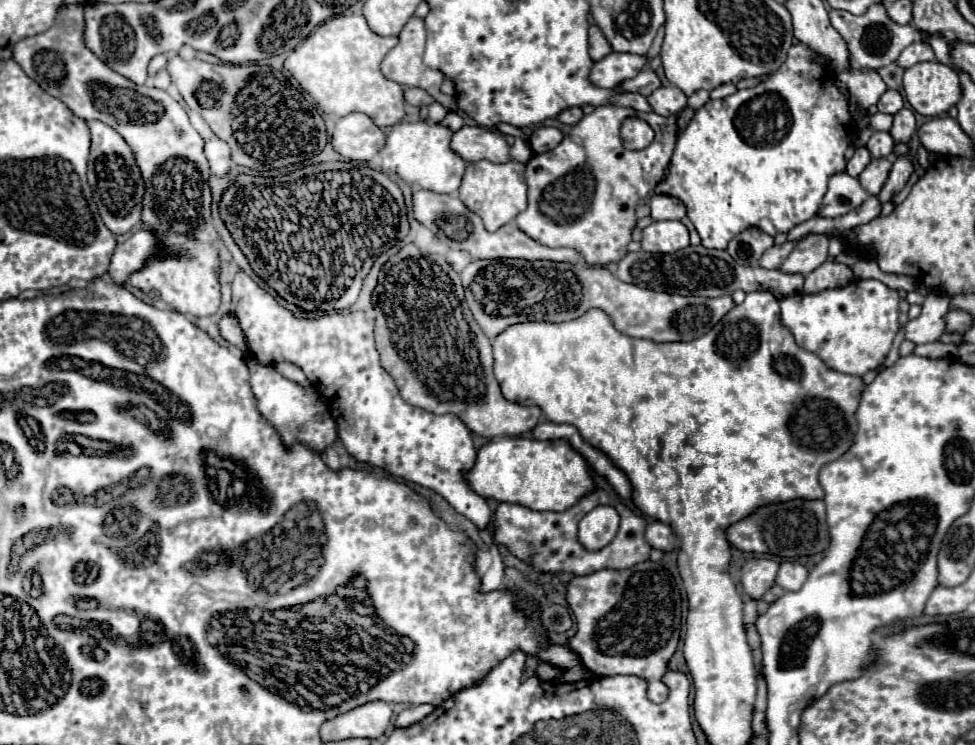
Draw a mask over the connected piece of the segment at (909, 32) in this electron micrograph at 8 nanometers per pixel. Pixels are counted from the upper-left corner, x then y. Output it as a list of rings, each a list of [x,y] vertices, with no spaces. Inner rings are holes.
[[[875,4],[869,10],[877,10],[877,16],[873,12],[865,12],[861,16],[855,16],[847,10],[829,10],[829,20],[831,26],[843,36],[843,40],[847,42],[849,48],[849,62],[851,68],[873,68],[879,70],[883,66],[889,66],[895,62],[895,58],[899,58],[899,54],[913,42],[923,40],[925,36],[933,36],[929,32],[919,32],[915,26],[907,24],[907,26],[899,26],[895,24],[891,18],[887,18],[885,6],[883,4]]]

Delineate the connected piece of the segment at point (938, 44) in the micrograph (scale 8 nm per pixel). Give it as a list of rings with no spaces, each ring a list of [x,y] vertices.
[[[933,36],[933,38],[925,38],[925,40],[933,46],[935,56],[937,56],[939,62],[943,62],[943,64],[947,64],[947,66],[953,66],[953,64],[951,64],[951,56],[949,56],[949,44],[947,44],[943,38]]]

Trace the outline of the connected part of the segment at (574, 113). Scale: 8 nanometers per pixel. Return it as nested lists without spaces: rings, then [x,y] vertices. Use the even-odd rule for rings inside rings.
[[[567,108],[567,110],[563,110],[559,114],[559,120],[565,122],[565,124],[569,124],[569,126],[573,126],[575,122],[579,122],[581,118],[583,118],[583,110],[581,108]]]

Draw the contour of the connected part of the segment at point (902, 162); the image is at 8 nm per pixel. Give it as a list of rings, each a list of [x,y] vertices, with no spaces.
[[[897,144],[895,150],[893,150],[893,154],[895,154],[897,158],[895,158],[895,162],[893,162],[891,174],[889,174],[889,178],[887,178],[885,186],[883,186],[883,190],[881,190],[879,196],[877,196],[881,204],[889,202],[895,194],[899,194],[899,192],[905,188],[905,184],[907,184],[907,180],[909,180],[909,176],[911,176],[911,172],[913,172],[909,146]]]

